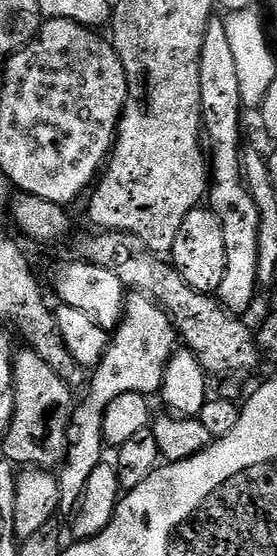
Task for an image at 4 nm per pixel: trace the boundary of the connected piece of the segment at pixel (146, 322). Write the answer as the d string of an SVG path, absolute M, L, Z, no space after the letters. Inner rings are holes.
M129 294L124 300L124 314L120 316L120 323L116 330L111 332L106 353L87 380L88 396L85 397L84 403L77 402L72 408L72 420L68 426L68 448L64 454L64 462L56 475L61 512L75 512L86 489L86 481L90 479L90 473L105 458L106 444L102 433L102 421L110 401L122 397L122 393L155 396L162 385L166 365L177 347L176 327L163 307L152 302L146 295Z

